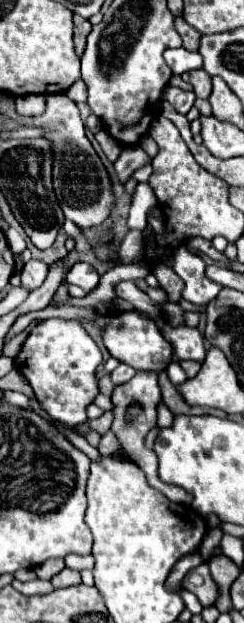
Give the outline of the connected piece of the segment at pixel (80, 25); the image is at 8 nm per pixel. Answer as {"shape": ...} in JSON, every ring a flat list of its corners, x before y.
{"shape":[[74,16,74,46,76,46,76,54,82,56,84,52,84,46,86,46,86,38,92,30,92,24,82,18,82,16]]}

